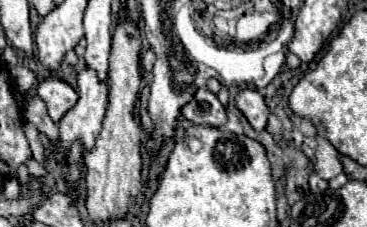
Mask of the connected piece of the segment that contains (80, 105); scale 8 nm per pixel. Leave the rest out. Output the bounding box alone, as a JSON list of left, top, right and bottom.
[52,68,108,164]

